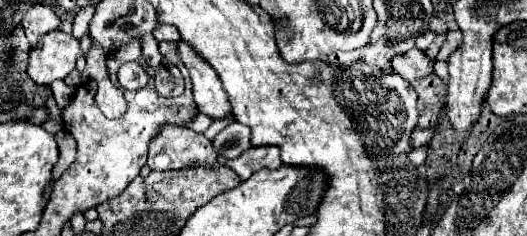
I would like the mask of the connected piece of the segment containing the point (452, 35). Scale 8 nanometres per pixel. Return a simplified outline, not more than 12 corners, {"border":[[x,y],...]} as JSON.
{"border":[[449,30],[437,60],[447,60],[463,40],[461,30]]}

